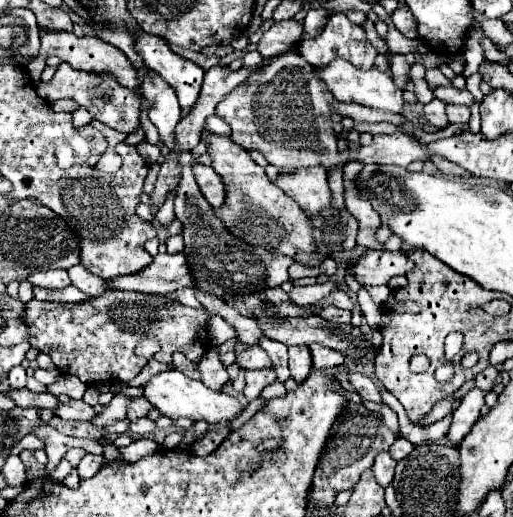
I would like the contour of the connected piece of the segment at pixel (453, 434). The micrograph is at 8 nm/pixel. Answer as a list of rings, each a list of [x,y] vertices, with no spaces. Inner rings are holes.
[[[473,388],[465,394],[461,406],[453,412],[453,422],[451,428],[447,432],[447,440],[453,446],[459,446],[459,442],[469,434],[469,430],[473,428],[473,424],[479,418],[479,410],[485,404],[485,394],[479,388]]]

